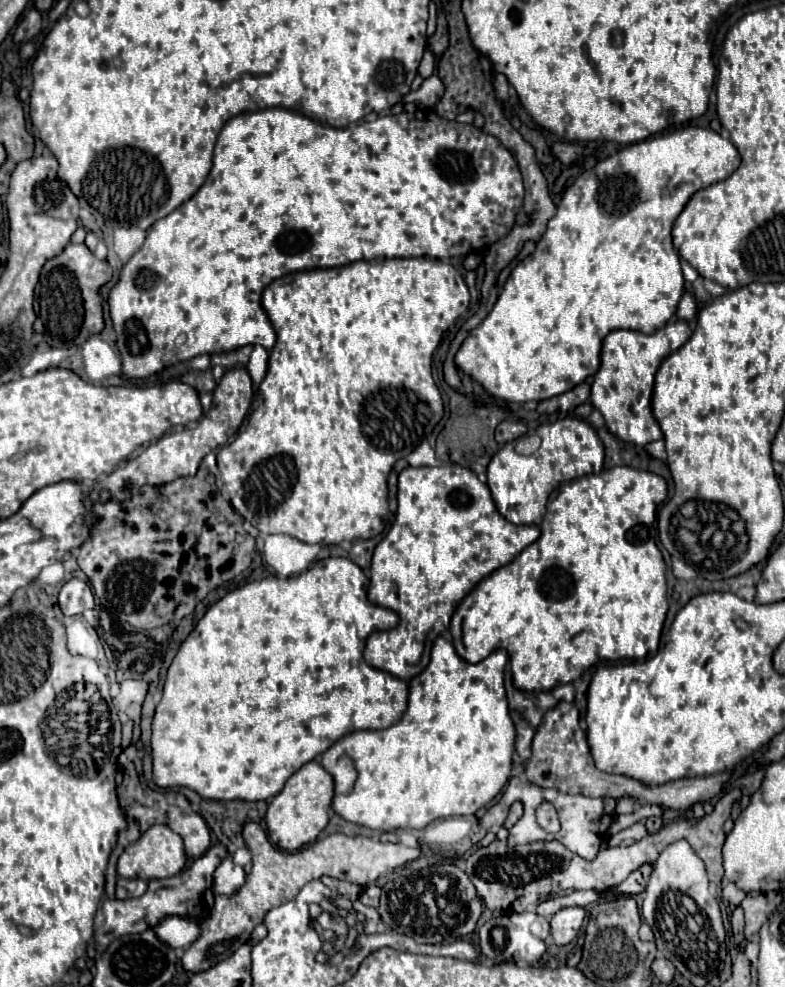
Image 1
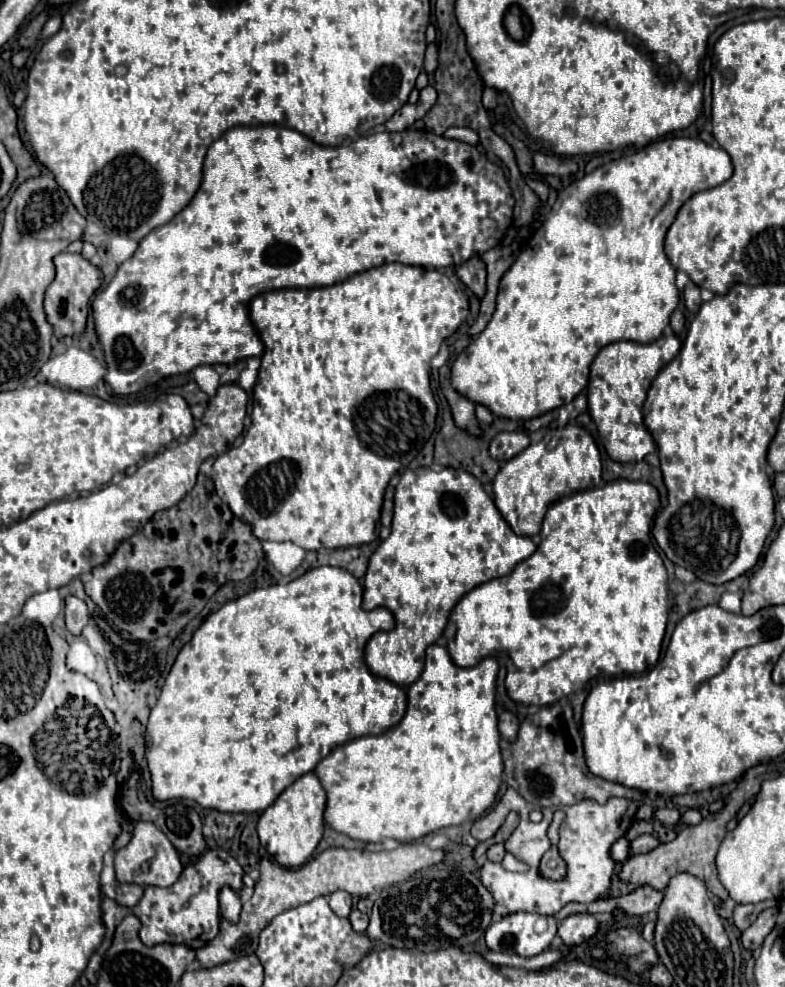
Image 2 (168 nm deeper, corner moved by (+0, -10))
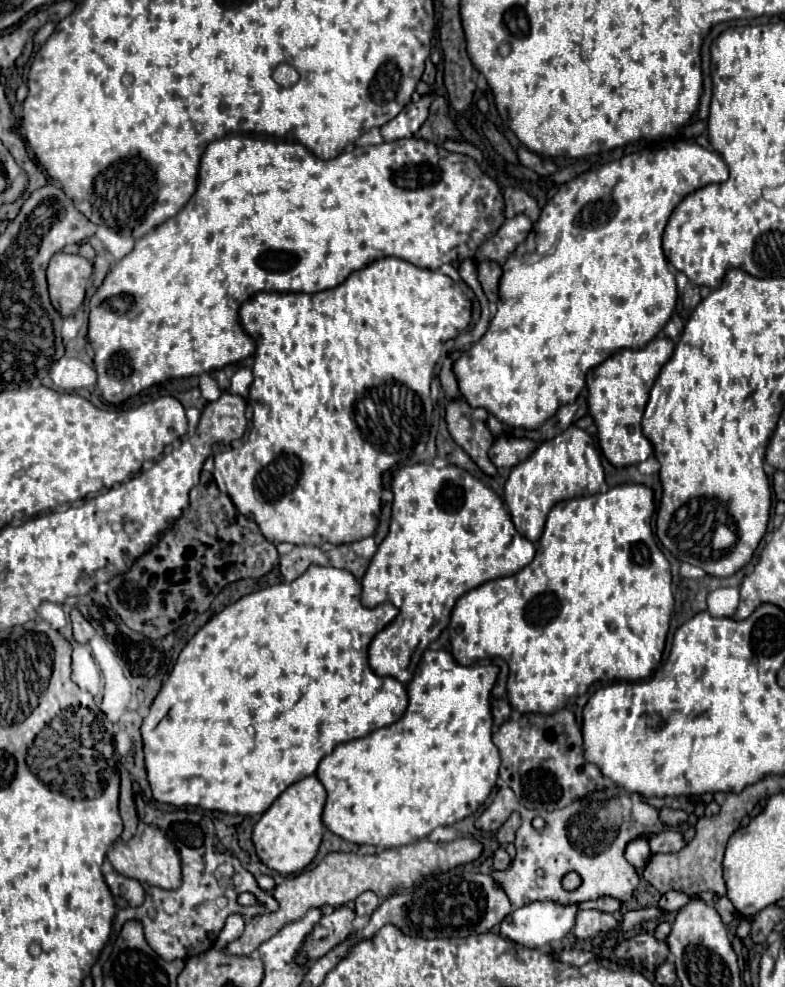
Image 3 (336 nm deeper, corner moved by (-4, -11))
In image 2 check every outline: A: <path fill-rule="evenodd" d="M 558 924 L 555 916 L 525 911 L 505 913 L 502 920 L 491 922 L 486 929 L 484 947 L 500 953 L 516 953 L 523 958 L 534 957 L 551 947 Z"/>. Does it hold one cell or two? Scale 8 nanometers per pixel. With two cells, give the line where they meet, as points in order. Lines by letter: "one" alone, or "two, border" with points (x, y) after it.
A: one

